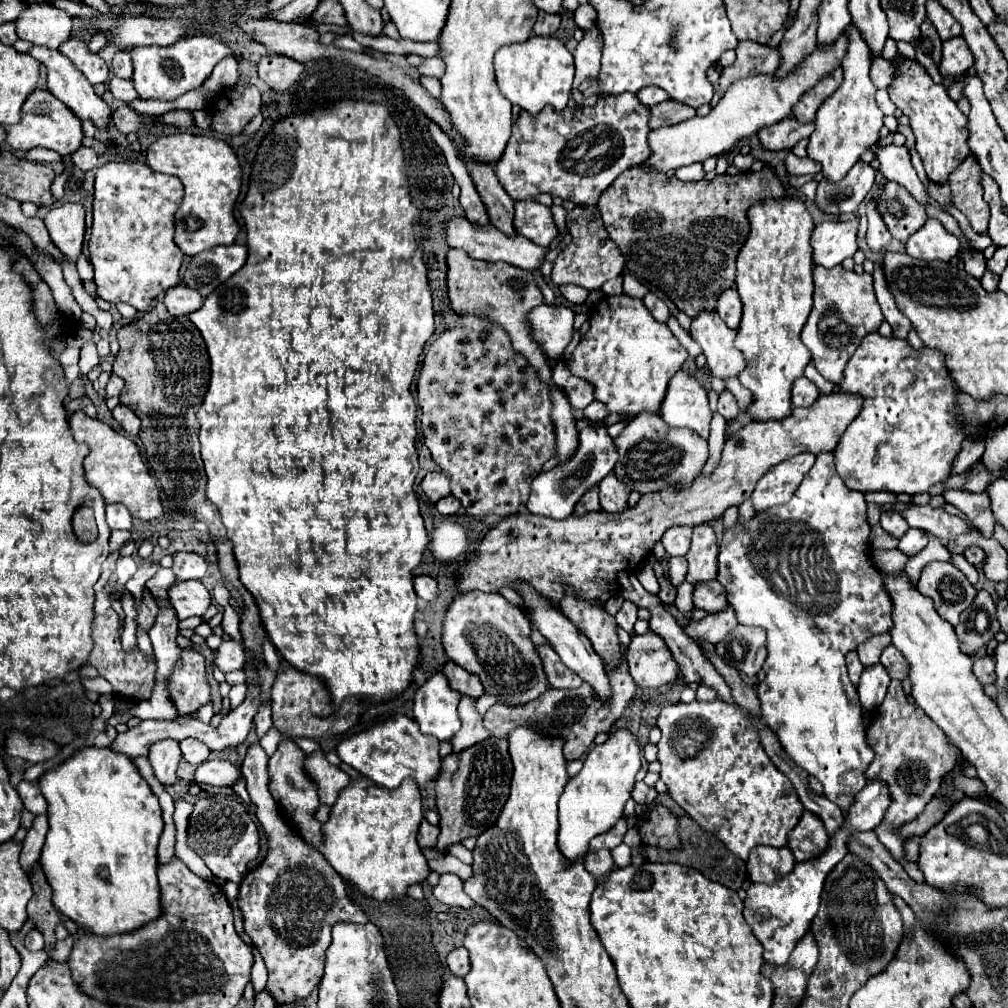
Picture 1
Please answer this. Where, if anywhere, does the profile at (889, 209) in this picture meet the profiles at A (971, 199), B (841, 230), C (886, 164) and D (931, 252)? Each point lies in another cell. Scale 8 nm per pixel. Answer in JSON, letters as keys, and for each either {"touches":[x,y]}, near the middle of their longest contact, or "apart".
{"A":"apart","B":"apart","C":{"touches":[907,191]},"D":{"touches":[916,231]}}

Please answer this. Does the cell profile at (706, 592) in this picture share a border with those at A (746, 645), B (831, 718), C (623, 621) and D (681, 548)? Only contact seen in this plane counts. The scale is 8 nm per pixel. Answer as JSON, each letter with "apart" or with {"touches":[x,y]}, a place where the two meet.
{"A":"apart","B":{"touches":[724,592]},"C":"apart","D":"apart"}

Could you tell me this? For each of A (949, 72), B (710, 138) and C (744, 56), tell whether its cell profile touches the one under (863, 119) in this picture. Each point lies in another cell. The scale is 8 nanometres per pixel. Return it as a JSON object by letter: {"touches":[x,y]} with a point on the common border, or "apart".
{"A":"apart","B":{"touches":[847,48]},"C":"apart"}

